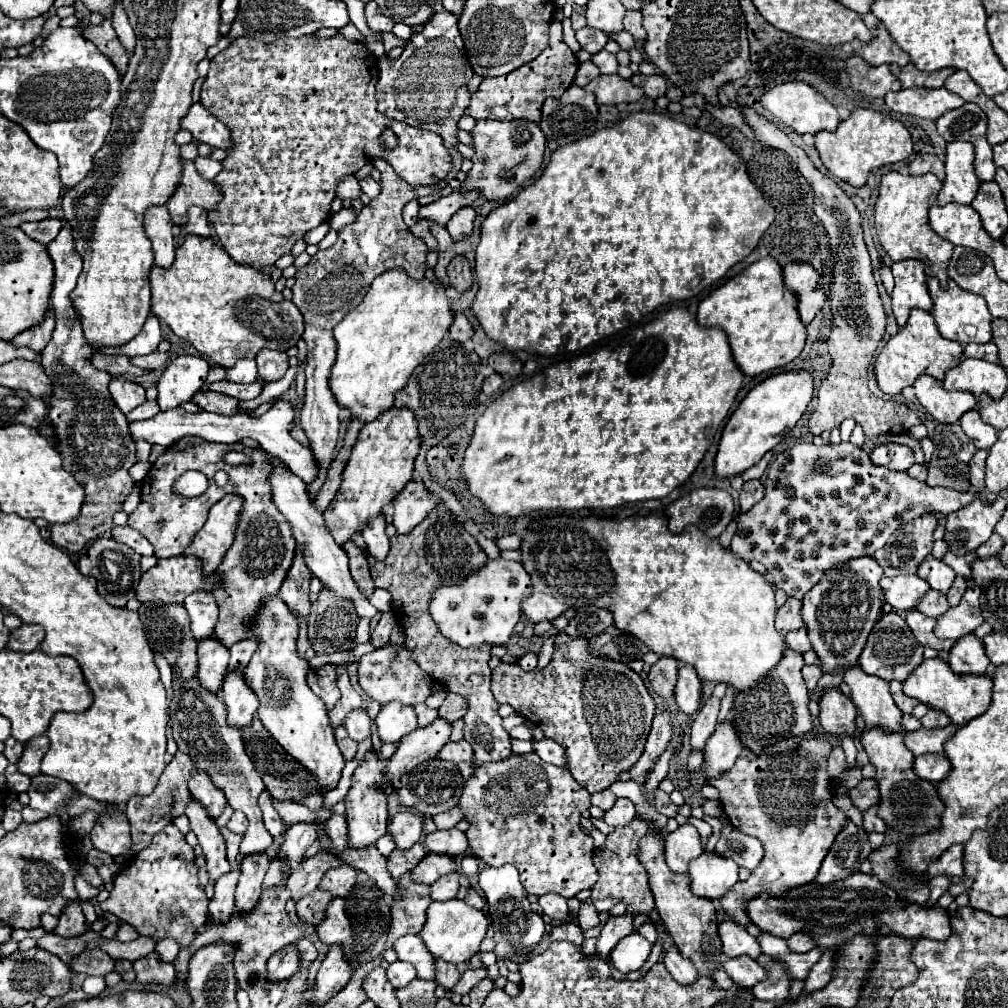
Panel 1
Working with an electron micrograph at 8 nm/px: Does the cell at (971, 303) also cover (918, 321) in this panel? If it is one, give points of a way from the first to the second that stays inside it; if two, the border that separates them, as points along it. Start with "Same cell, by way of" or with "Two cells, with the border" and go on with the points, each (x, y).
Two cells, with the border (930, 311), (931, 316), (933, 316), (935, 324), (937, 325), (937, 330), (939, 331), (939, 334), (941, 334), (943, 338), (960, 342), (962, 345)

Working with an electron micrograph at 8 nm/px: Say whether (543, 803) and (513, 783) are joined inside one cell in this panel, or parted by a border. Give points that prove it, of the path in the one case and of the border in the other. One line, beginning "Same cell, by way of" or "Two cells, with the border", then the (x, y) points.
Same cell, by way of (526, 794)

